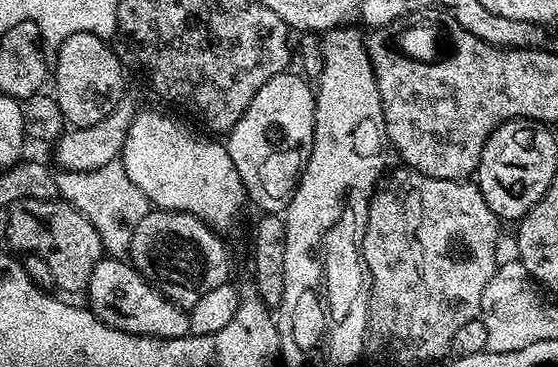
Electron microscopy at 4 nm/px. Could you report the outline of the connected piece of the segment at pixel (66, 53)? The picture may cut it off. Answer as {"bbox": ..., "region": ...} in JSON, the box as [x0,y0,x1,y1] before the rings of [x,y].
{"bbox":[54,31,125,127],"region":[[[83,31],[66,37],[60,47],[55,48],[54,59],[54,94],[62,109],[65,120],[72,127],[89,127],[114,110],[120,99],[125,98],[125,64],[115,50],[105,40],[94,33]]]}

